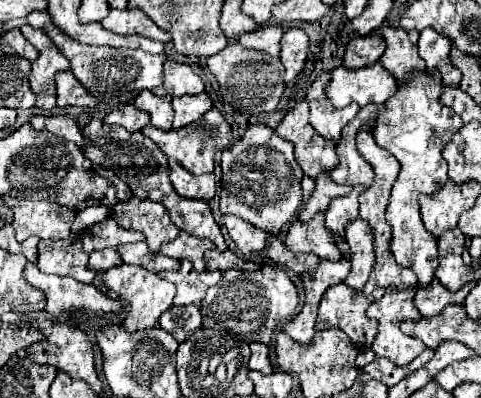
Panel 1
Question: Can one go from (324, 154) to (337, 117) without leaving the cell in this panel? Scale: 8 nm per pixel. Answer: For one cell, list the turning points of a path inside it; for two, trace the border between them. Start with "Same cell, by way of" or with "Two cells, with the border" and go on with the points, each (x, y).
Two cells, with the border (302, 98), (308, 102), (310, 108), (309, 124), (324, 139), (336, 143)

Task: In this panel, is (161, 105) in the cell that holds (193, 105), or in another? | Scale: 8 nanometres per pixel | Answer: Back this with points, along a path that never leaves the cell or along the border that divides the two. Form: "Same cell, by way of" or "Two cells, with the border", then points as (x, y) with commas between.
Two cells, with the border (172, 97), (172, 107), (174, 110), (172, 129)

